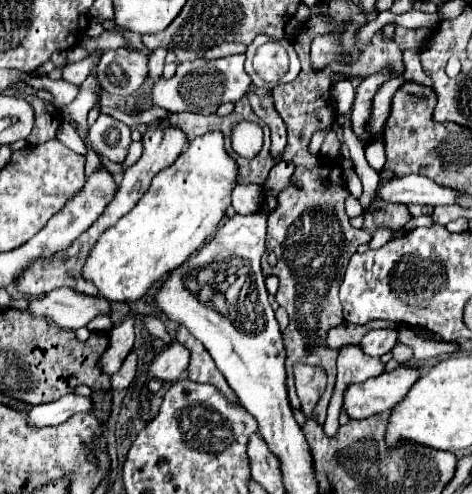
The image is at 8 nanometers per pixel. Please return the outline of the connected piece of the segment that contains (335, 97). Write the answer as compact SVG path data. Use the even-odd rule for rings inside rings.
M348 79L344 81L338 81L334 83L332 87L332 103L334 103L334 109L344 115L352 109L352 103L354 103L354 87Z

